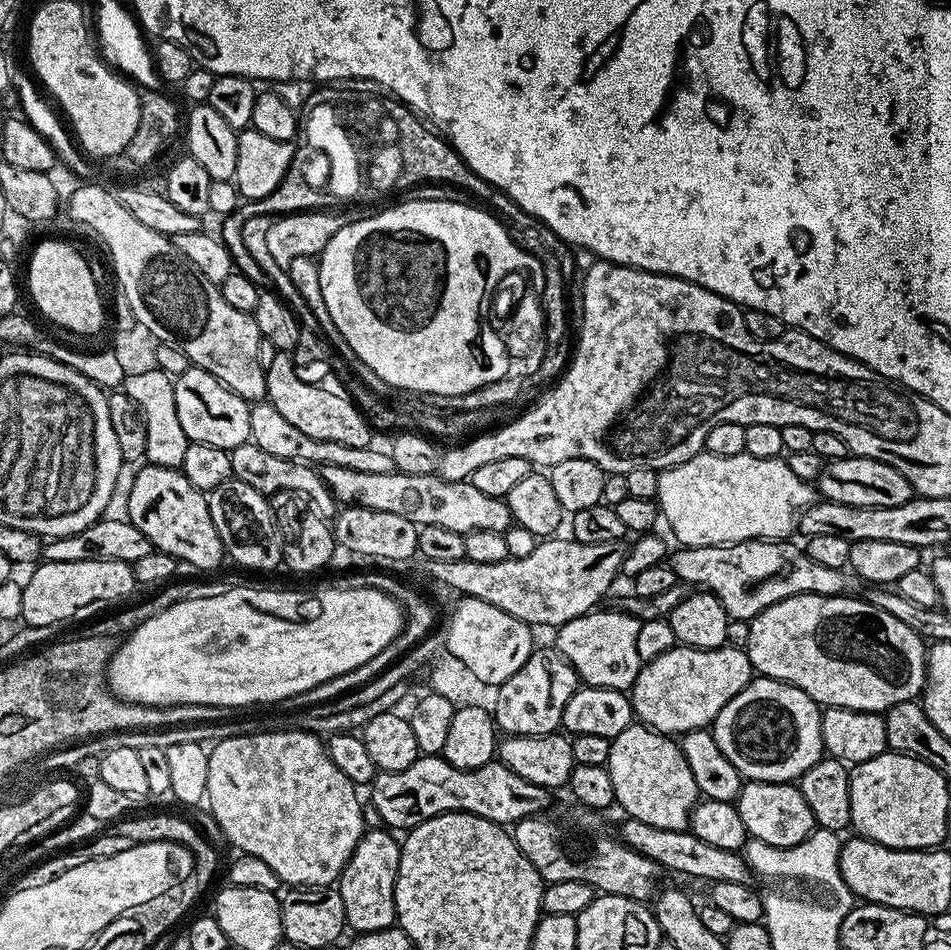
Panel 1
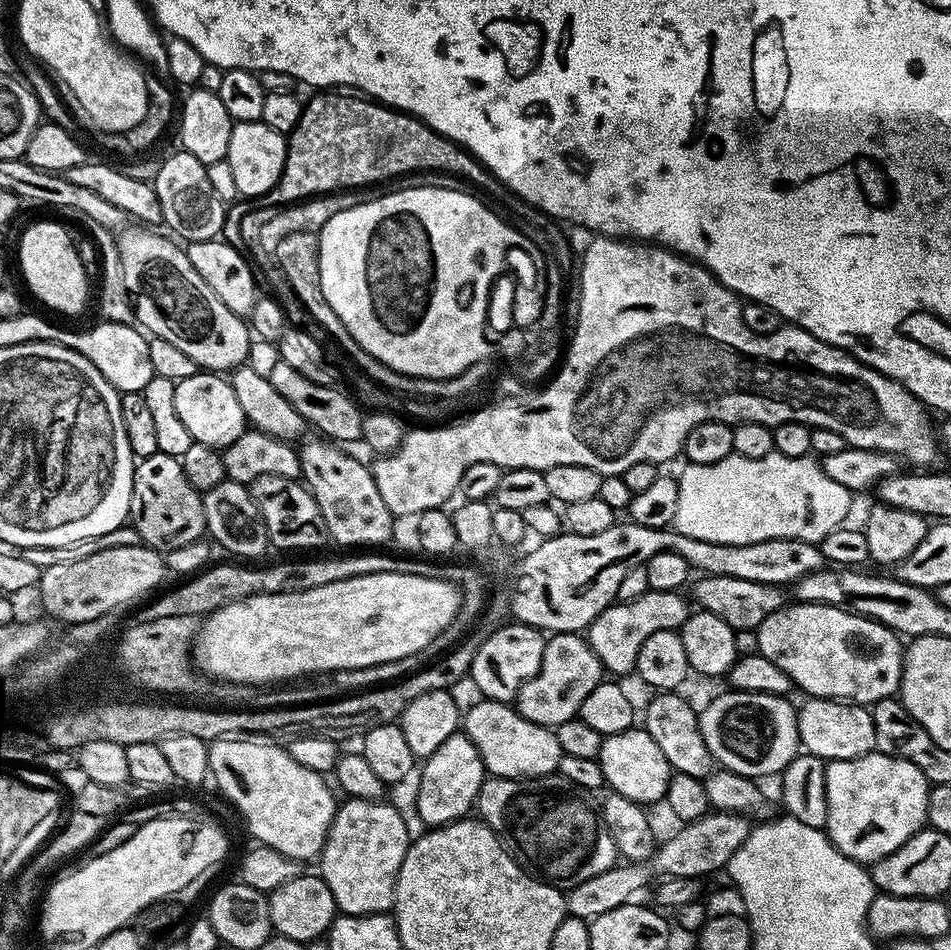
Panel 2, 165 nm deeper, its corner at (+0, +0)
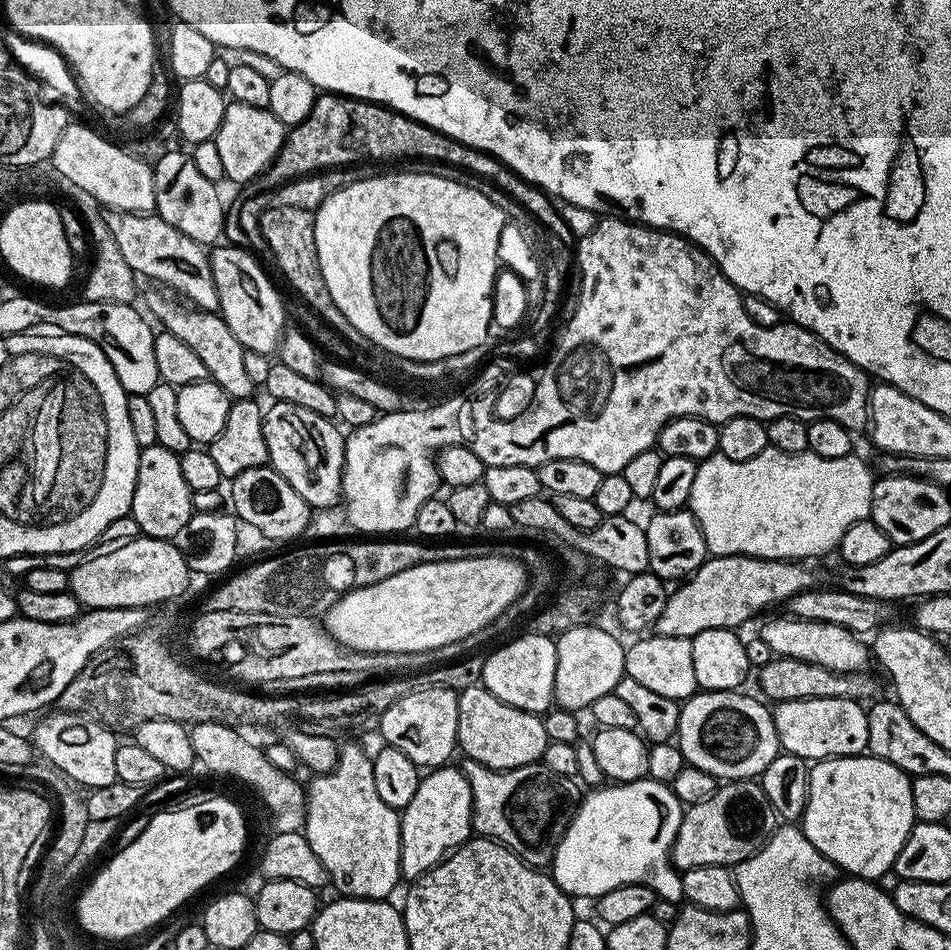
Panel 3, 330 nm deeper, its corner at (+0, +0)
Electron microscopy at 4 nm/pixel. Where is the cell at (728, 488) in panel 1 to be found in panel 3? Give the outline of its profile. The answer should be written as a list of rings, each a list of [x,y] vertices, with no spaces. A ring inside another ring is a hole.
[[[771,446],[762,450],[758,458],[746,462],[734,462],[717,454],[699,461],[687,507],[700,524],[712,556],[758,556],[761,560],[800,562],[808,558],[804,556],[820,556],[831,548],[833,551],[851,524],[871,517],[874,475],[858,456],[818,458],[810,451],[786,454]]]

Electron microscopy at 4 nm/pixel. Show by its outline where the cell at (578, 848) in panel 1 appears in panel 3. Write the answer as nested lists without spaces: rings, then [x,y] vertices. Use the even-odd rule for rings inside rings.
[[[469,759],[463,763],[462,771],[472,791],[473,829],[505,844],[531,868],[547,869],[556,855],[556,844],[582,799],[581,785],[573,777],[554,774],[543,762],[517,768],[488,768]]]

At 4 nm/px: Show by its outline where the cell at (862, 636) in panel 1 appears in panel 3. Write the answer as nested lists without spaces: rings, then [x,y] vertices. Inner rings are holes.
[[[783,618],[784,620],[768,620],[764,625],[760,628],[760,636],[764,639],[763,647],[767,649],[769,653],[772,651],[772,654],[776,656],[789,656],[790,658],[796,658],[798,660],[805,660],[810,664],[817,664],[818,666],[825,668],[826,670],[830,670],[831,672],[859,672],[861,669],[865,667],[864,665],[864,652],[866,656],[866,648],[860,645],[861,637],[857,635],[855,632],[851,632],[850,630],[846,630],[842,626],[830,626],[826,622],[810,622],[809,620],[797,620],[795,618]]]

